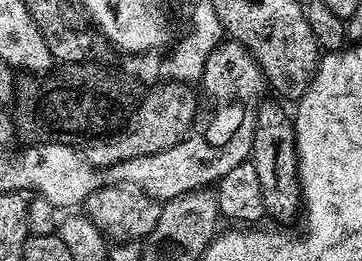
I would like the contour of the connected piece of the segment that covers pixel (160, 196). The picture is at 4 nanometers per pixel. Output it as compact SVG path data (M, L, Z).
M223 40L209 56L200 79L200 86L206 89L208 97L226 102L226 106L220 107L207 120L202 134L191 132L176 145L164 148L160 152L116 163L108 170L111 183L131 182L136 188L148 192L148 196L163 203L176 196L184 196L184 192L213 187L228 172L232 172L236 164L249 159L258 107L263 97L261 94L268 90L266 77L262 74L257 60L242 44Z

